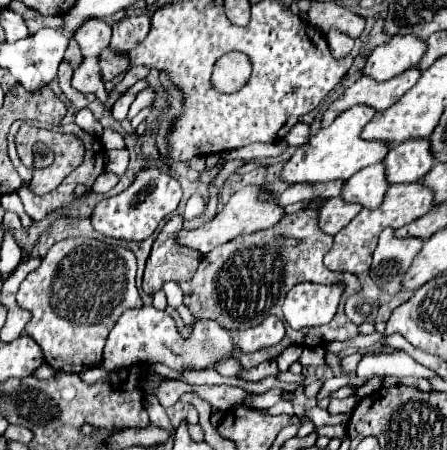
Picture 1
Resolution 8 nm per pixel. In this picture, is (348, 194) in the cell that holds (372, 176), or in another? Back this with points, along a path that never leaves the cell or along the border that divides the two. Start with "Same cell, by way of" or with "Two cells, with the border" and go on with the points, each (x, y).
Same cell, by way of (359, 182)

